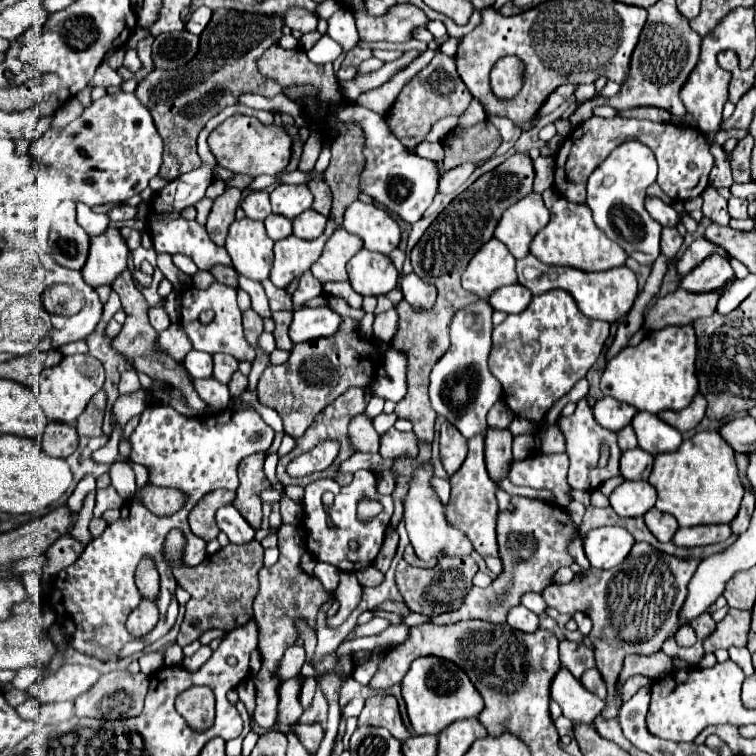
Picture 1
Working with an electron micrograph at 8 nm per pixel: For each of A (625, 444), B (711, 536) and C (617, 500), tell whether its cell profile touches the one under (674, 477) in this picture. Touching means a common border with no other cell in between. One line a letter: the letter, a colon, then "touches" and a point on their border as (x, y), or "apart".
A: apart
B: touches (704, 524)
C: touches (656, 491)

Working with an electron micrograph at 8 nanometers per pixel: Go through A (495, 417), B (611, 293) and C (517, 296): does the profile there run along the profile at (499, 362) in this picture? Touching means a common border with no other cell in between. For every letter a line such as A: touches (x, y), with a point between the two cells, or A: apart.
A: touches (509, 407)
B: touches (575, 304)
C: touches (524, 309)

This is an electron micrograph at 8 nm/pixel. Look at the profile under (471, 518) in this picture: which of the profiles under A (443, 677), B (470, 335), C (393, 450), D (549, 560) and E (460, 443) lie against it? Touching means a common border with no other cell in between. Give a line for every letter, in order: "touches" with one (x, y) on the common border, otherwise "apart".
A: apart
B: touches (476, 435)
C: apart
D: touches (496, 535)
E: touches (464, 459)

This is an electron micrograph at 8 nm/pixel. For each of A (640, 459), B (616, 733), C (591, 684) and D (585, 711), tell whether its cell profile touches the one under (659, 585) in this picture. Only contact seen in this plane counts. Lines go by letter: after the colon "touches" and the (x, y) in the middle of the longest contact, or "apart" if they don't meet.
A: apart
B: touches (607, 719)
C: touches (603, 679)
D: touches (603, 708)

